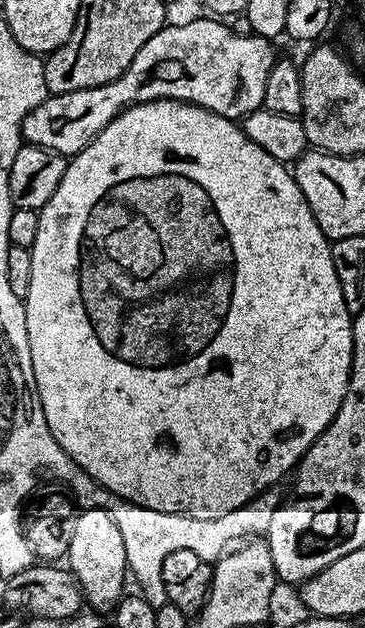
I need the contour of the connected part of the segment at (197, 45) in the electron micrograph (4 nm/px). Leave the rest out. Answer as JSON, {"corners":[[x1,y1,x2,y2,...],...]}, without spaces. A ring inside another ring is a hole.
{"corners":[[209,16,199,21,186,21,183,25,167,24,140,51,136,51,136,59,112,83,104,83,100,87,88,87,84,91,68,91,47,96,22,120,22,139,25,144,39,145,42,149,51,149,61,157,71,158,74,154,84,151,112,119,131,105,139,105,145,101,189,101,199,105,201,109,212,111,221,117,241,119,257,109,263,108,264,83,268,83,268,71,272,71,276,54,269,40,265,37,249,33,232,31,229,24]]}

